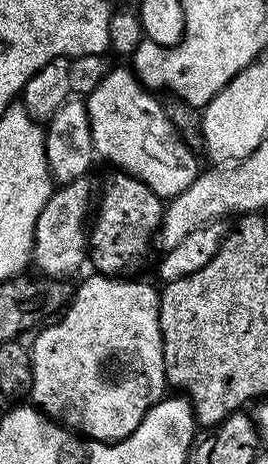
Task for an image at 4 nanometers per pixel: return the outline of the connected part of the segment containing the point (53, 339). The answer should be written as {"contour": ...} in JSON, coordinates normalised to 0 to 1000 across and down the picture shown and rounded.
{"contour":[[[366,586],[343,593],[299,612],[284,634],[276,627],[216,688],[224,694],[209,703],[164,700],[127,722],[131,739],[108,746],[119,780],[108,858],[179,901],[291,931],[313,946],[422,955],[481,942],[526,914],[541,888],[627,838],[593,705],[597,627],[549,608],[444,608],[459,603]]]}

